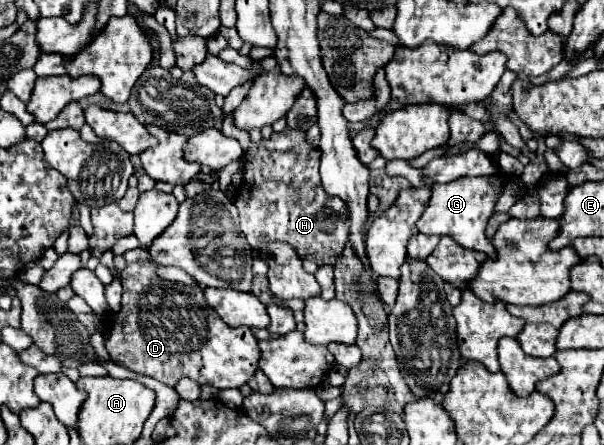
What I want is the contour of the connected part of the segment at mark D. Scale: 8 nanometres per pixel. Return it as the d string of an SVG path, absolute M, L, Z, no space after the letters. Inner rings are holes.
M152 260L132 262L122 270L122 308L106 316L106 336L104 344L110 358L134 372L152 376L166 386L176 386L180 378L190 378L198 384L210 384L216 388L238 388L246 384L258 368L258 340L250 328L230 328L218 318L218 314L206 306L202 288L188 288L178 282L164 280L156 274L156 264Z

